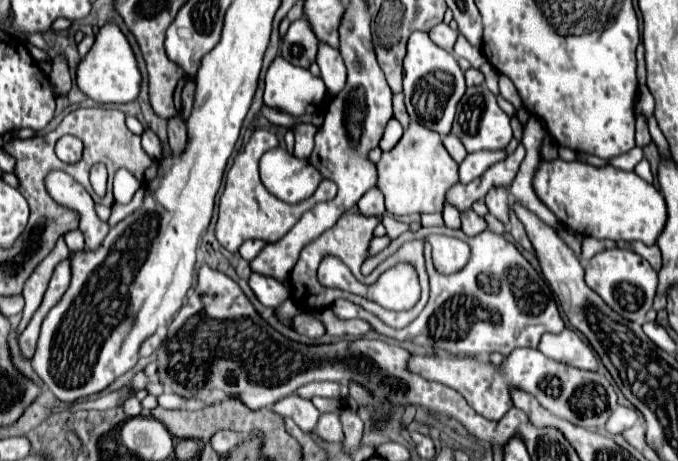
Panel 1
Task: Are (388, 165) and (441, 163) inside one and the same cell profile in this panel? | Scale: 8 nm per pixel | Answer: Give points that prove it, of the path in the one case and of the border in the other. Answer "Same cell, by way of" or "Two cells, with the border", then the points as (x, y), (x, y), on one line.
Same cell, by way of (415, 158)

